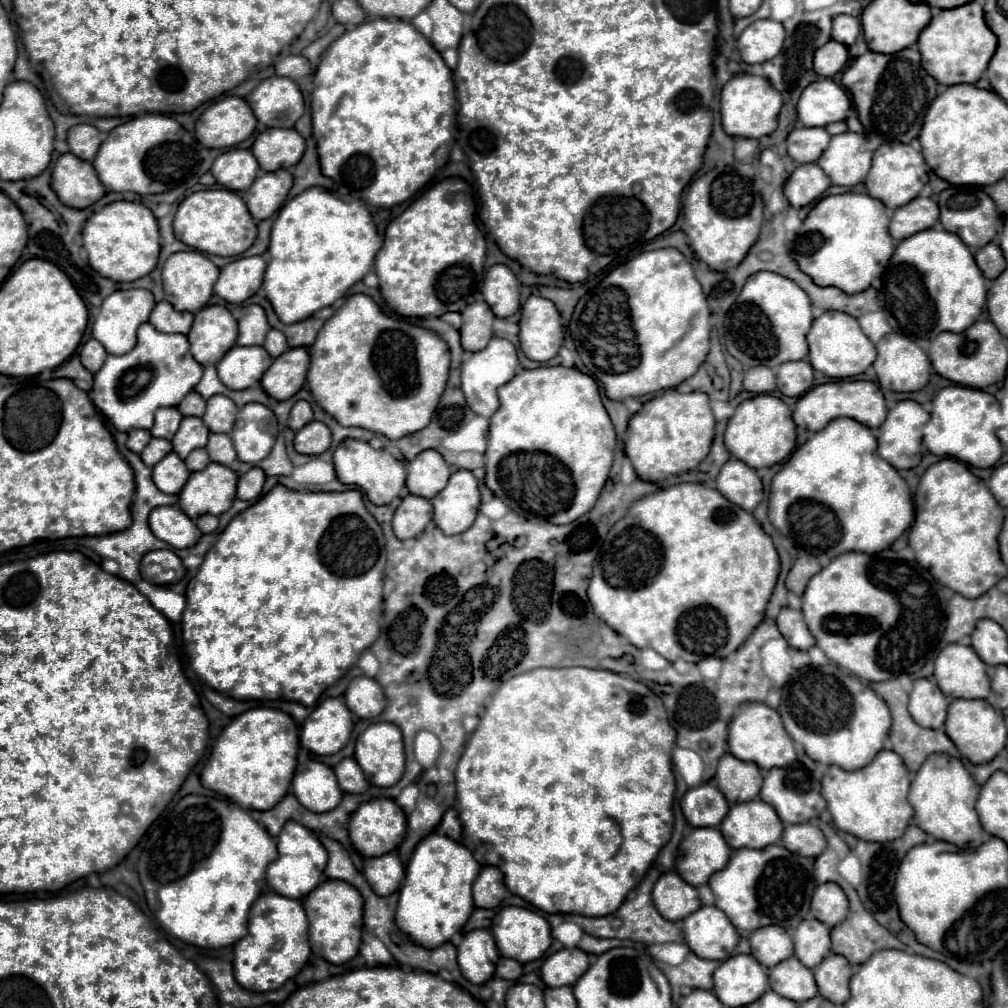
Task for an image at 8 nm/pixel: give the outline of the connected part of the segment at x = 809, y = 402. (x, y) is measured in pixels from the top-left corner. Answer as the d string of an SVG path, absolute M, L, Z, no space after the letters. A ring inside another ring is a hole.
M855 379L855 381L829 381L829 383L809 389L797 401L795 411L793 411L793 421L799 429L821 431L829 421L833 421L837 417L851 417L867 427L881 427L885 421L885 415L887 415L885 399L883 399L883 393L877 387L877 383Z

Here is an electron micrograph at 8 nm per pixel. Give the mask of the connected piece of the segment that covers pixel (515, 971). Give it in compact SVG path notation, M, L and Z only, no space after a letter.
M501 959L497 963L497 971L495 971L495 977L501 977L501 979L519 979L523 973L523 965L517 963L515 959Z

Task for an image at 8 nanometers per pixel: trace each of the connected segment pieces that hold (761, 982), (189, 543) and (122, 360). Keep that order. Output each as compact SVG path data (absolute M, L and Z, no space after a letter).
M733 955L721 963L713 975L715 995L727 1007L743 1007L759 999L767 987L769 977L753 955Z
M155 507L149 515L151 531L175 549L187 549L197 545L201 531L179 507Z
M143 323L137 331L137 345L125 355L109 355L95 375L95 407L111 421L117 431L151 429L153 415L159 407L175 407L193 391L203 375L193 355L189 355L189 341L185 335L169 335Z

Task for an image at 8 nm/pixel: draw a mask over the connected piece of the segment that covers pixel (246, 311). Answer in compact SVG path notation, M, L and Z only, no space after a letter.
M261 305L243 307L243 315L239 317L239 339L237 345L263 345L265 335L269 331L269 323Z

